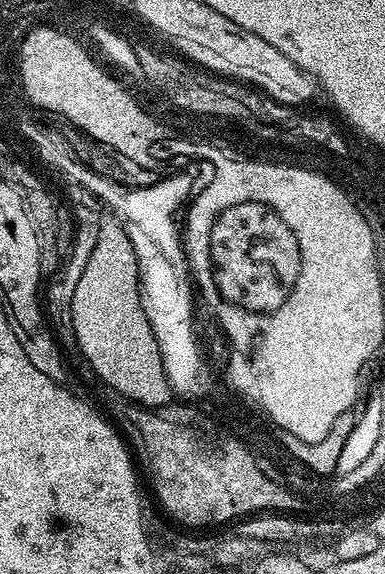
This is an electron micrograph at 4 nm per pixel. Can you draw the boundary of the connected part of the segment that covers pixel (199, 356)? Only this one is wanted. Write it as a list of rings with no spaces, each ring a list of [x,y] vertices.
[[[63,158],[63,168],[58,172],[64,179],[69,179],[74,185],[87,189],[93,194],[93,196],[99,198],[103,206],[108,211],[114,212],[120,219],[124,228],[129,232],[129,240],[133,240],[133,248],[137,252],[137,264],[139,265],[139,284],[141,287],[141,297],[143,299],[143,307],[145,308],[145,316],[149,316],[149,328],[153,328],[153,336],[157,336],[157,348],[161,348],[161,364],[165,364],[165,376],[169,380],[169,388],[179,390],[179,393],[203,393],[207,390],[209,381],[213,378],[213,372],[207,367],[207,358],[203,355],[203,350],[199,347],[199,338],[195,335],[195,302],[197,306],[197,298],[193,293],[193,279],[191,272],[187,264],[187,256],[185,253],[184,243],[181,241],[181,230],[175,227],[175,220],[179,212],[175,208],[175,202],[188,201],[190,195],[190,175],[187,172],[181,172],[181,174],[171,174],[168,178],[160,177],[152,186],[145,186],[142,188],[128,188],[126,186],[119,186],[113,180],[106,180],[103,182],[105,176],[97,176],[97,172],[90,170],[85,164],[74,160],[71,162],[71,158]]]

